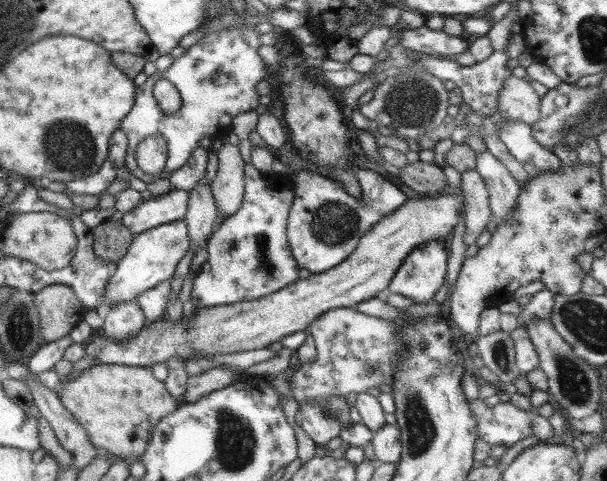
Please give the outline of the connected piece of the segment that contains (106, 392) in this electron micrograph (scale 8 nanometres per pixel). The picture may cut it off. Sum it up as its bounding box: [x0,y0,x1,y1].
[59,362,179,459]

